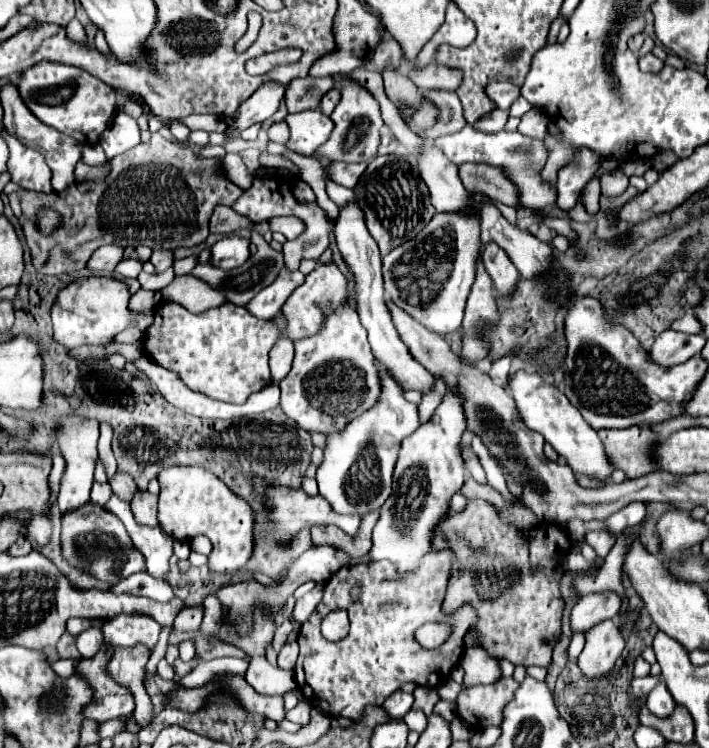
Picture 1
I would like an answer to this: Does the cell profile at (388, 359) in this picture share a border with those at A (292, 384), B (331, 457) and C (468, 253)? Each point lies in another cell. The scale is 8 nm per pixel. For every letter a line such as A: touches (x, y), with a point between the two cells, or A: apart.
A: touches (367, 337)
B: touches (393, 377)
C: touches (382, 278)

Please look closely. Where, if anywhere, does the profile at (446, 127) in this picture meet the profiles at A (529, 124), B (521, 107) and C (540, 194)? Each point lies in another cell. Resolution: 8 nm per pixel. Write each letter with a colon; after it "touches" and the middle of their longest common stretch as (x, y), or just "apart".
A: apart
B: apart
C: touches (449, 134)

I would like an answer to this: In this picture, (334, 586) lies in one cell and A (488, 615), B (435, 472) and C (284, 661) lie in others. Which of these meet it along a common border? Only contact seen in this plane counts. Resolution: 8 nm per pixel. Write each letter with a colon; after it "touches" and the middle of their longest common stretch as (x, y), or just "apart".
A: touches (447, 587)
B: touches (396, 566)
C: touches (297, 655)

